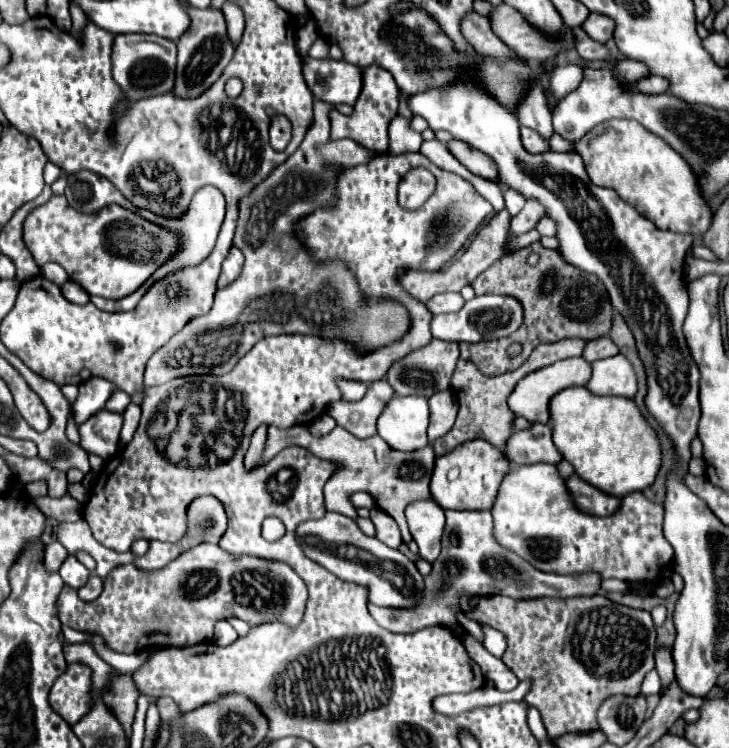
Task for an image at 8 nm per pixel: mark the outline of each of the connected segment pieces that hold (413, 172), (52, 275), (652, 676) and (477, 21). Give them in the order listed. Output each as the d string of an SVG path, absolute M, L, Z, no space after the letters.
M413 168L401 179L398 187L398 202L404 208L420 208L428 194L434 192L436 178L426 168Z
M44 264L42 266L42 274L48 278L48 280L52 280L54 284L58 284L58 286L62 286L66 280L68 280L68 274L62 270L62 266L58 266L58 264Z
M653 669L644 678L642 682L642 696L650 696L650 694L658 694L660 692L660 677L658 672Z
M470 12L462 22L462 32L468 42L472 42L472 48L480 56L496 58L496 62L504 62L504 58L520 58L516 52L512 52L490 28L490 20L486 16L480 16L476 12Z

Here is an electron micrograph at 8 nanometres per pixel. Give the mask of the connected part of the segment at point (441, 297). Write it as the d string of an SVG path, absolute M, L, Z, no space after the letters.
M438 294L436 298L428 300L428 310L432 314L444 314L444 312L456 312L464 306L464 298L460 294Z

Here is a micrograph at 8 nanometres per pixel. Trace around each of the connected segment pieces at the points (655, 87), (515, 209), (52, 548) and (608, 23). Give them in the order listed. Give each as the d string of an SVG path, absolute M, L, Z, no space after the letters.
M648 76L640 82L634 84L634 88L642 90L642 92L668 92L668 80L666 78L660 78L660 76Z
M504 190L504 200L506 200L506 210L508 210L512 216L516 216L516 214L524 208L524 204L526 204L524 196L516 194L516 190Z
M54 542L54 544L50 544L50 546L46 548L44 564L46 564L48 570L54 570L54 572L56 572L56 570L62 566L62 562L66 560L66 556L68 556L68 550L66 550L60 542Z
M592 12L590 16L588 16L588 20L584 22L584 30L586 30L586 34L592 38L592 40L596 40L596 42L608 42L610 38L612 38L612 34L614 34L614 22L612 22L612 18L608 18L608 16L602 16L602 14L596 14L596 12Z

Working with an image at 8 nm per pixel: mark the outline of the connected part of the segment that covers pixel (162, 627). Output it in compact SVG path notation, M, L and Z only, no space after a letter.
M200 544L180 558L156 572L144 572L136 566L120 566L110 572L104 582L104 592L94 602L82 602L74 588L64 586L58 598L60 622L80 632L94 632L104 638L104 644L114 652L136 652L150 646L194 646L212 640L212 630L218 620L240 618L250 626L264 622L284 622L286 626L298 626L308 600L306 584L284 562L272 562L256 556L234 556L224 552L216 544Z

